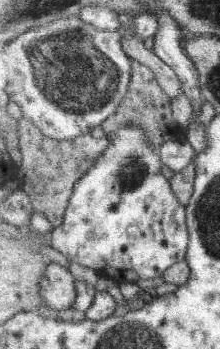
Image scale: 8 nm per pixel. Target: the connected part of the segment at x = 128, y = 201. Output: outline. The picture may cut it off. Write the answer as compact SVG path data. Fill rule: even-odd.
M120 126L108 139L110 145L93 164L86 165L87 171L75 182L63 223L53 228L48 237L50 245L74 263L104 271L116 284L162 278L168 268L187 259L191 242L187 206L176 197L171 182L162 171L160 151L146 141L146 131L142 127Z

